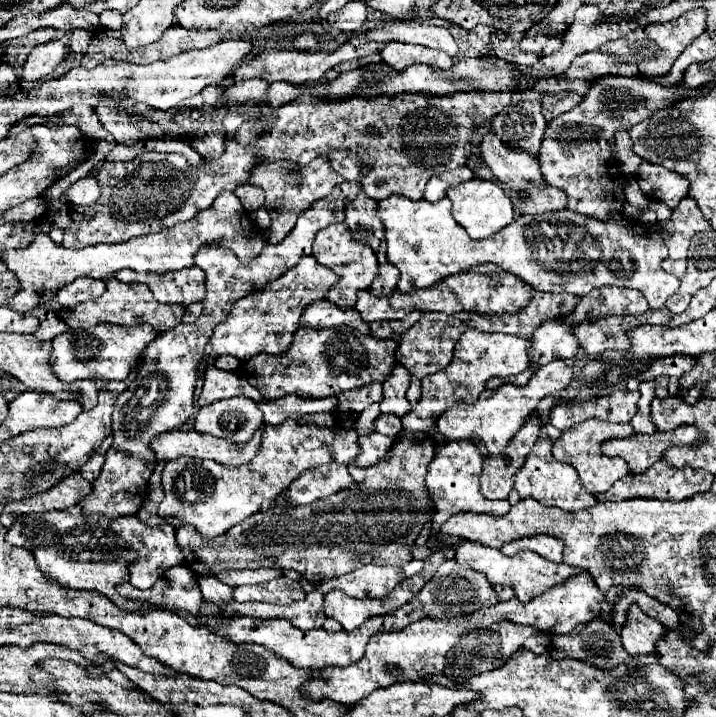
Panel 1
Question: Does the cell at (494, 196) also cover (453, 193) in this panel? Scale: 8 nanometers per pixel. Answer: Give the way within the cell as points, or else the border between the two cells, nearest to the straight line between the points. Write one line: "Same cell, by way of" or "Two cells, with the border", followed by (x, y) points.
Same cell, by way of (493, 197), (462, 204)

